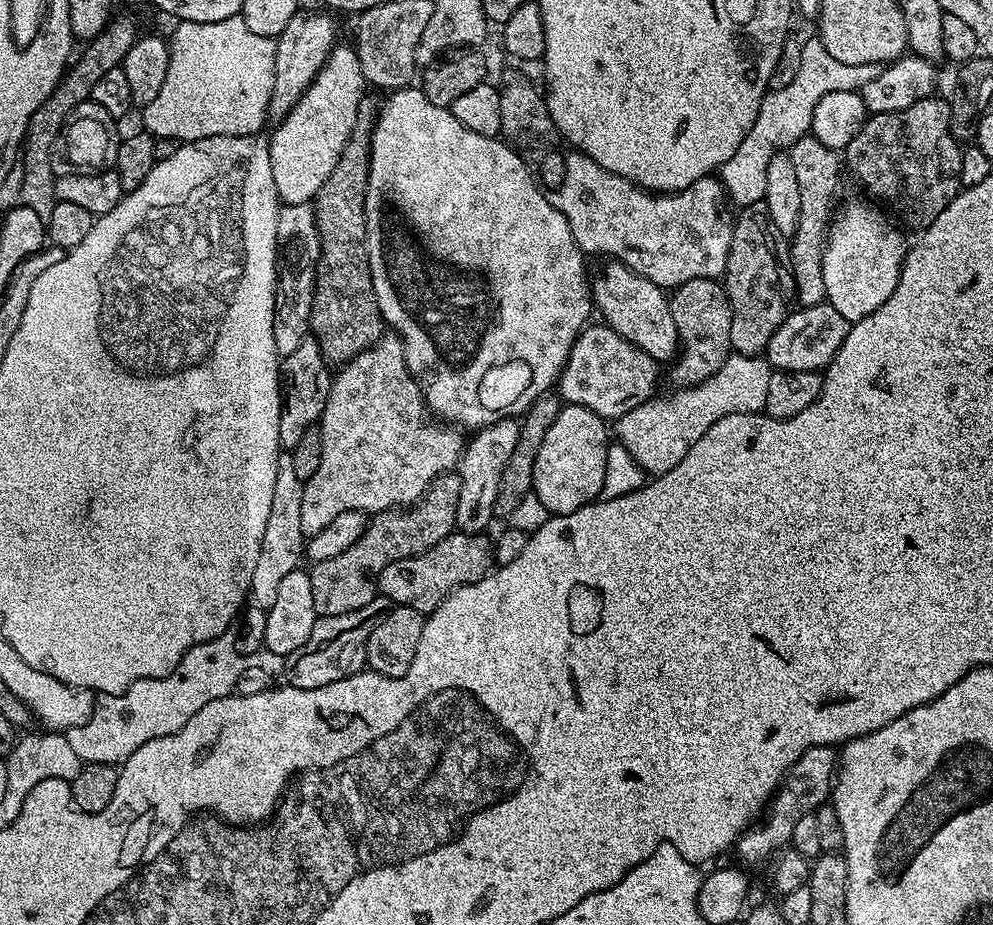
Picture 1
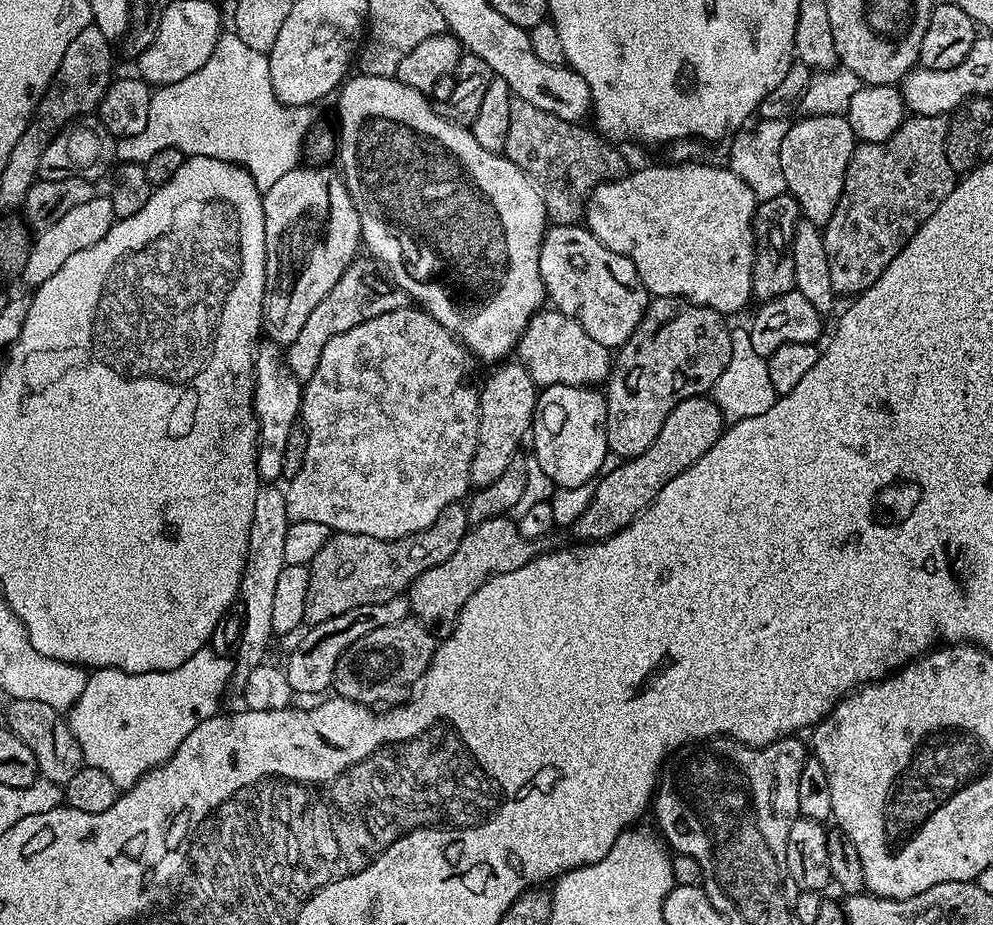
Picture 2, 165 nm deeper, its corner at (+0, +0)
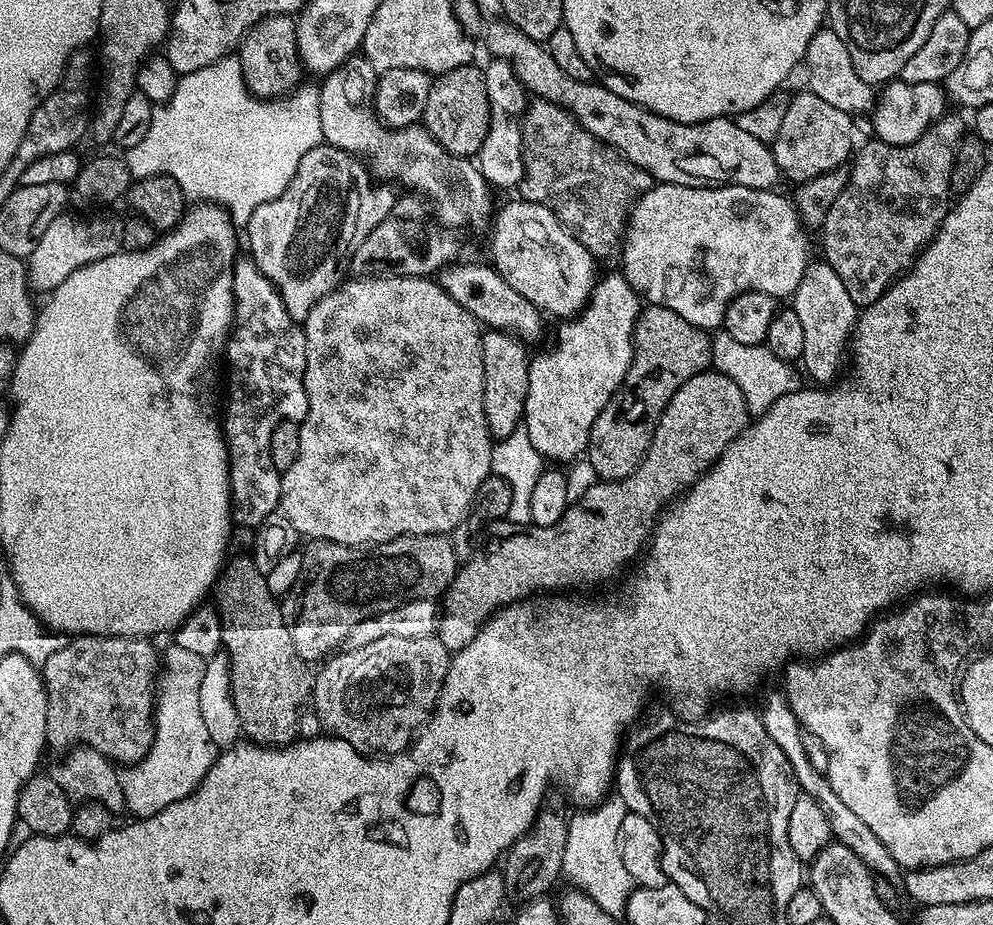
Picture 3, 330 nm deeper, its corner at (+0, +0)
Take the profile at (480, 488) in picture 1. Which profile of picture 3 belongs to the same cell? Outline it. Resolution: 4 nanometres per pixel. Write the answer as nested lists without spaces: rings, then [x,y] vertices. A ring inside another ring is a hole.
[[[507,330],[485,331],[481,335],[480,341],[482,342],[482,374],[484,375],[482,402],[486,410],[488,429],[492,431],[493,437],[499,438],[521,427],[524,418],[524,407],[526,406],[526,394],[530,386],[530,374],[528,373],[530,352],[524,349],[527,348],[525,341]]]

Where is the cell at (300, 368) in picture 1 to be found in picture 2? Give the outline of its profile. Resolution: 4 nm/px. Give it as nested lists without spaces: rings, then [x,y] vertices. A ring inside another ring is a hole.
[[[371,259],[353,260],[342,274],[342,278],[338,278],[334,290],[330,290],[330,294],[326,294],[326,298],[322,298],[322,302],[314,306],[314,311],[310,313],[310,318],[306,318],[298,338],[294,338],[294,342],[287,345],[283,358],[288,371],[298,381],[308,381],[314,374],[314,370],[318,370],[322,350],[326,350],[330,338],[338,338],[338,334],[346,334],[346,330],[354,330],[354,326],[366,322],[368,318],[378,318],[378,314],[390,314],[390,310],[407,308],[409,304],[407,294],[392,283],[387,275],[381,274]]]

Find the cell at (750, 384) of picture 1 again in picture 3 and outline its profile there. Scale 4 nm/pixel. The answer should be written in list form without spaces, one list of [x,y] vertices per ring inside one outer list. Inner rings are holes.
[[[723,330],[712,336],[711,367],[726,374],[730,382],[738,385],[738,390],[742,390],[742,398],[746,398],[749,413],[752,414],[767,412],[775,400],[796,391],[802,384],[801,373],[796,373],[789,361],[778,358],[778,354],[771,352],[764,344],[746,346],[746,342],[734,342],[734,338],[730,338],[730,334]]]

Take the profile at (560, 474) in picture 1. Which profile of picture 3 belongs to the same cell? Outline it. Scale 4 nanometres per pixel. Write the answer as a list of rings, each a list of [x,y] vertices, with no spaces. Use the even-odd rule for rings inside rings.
[[[623,274],[616,276],[601,275],[596,281],[596,289],[592,292],[588,303],[575,318],[568,318],[556,332],[556,341],[552,348],[545,350],[541,356],[533,355],[528,365],[530,386],[526,394],[526,406],[522,427],[530,434],[530,442],[534,442],[534,450],[543,456],[545,461],[575,461],[585,455],[590,438],[590,430],[602,414],[606,402],[622,386],[626,378],[626,370],[630,370],[632,361],[632,335],[636,329],[636,320],[640,317],[642,297],[632,288]]]

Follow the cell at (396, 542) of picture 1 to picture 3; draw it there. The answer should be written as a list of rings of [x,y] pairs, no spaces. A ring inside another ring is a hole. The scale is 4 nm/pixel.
[[[422,534],[421,536],[399,536],[397,540],[392,540],[388,544],[378,544],[375,546],[361,546],[359,548],[352,548],[348,544],[339,544],[338,542],[330,542],[329,540],[314,540],[303,549],[304,553],[304,569],[302,575],[302,588],[304,586],[304,593],[300,596],[300,613],[296,616],[296,624],[290,627],[290,638],[294,638],[294,650],[298,650],[298,654],[303,660],[309,662],[323,661],[325,658],[333,655],[347,641],[348,632],[354,626],[358,626],[358,622],[362,622],[371,616],[382,614],[386,610],[396,608],[403,601],[406,600],[436,600],[443,597],[444,593],[448,591],[450,582],[456,576],[456,569],[458,561],[454,554],[454,546],[451,539],[447,535],[441,534],[435,536],[434,534]]]

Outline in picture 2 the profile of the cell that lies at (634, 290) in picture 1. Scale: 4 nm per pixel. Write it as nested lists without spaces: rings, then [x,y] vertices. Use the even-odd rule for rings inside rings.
[[[552,224],[545,231],[538,266],[551,307],[566,314],[609,350],[619,350],[634,334],[648,309],[650,293],[634,262],[610,250],[587,227],[580,224]]]

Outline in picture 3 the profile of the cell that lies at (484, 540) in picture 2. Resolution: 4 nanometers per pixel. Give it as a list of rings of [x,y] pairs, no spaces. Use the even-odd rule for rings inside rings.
[[[709,370],[694,374],[690,382],[682,382],[674,398],[670,398],[666,410],[660,415],[640,467],[621,480],[594,483],[579,501],[569,503],[562,518],[554,522],[554,526],[532,526],[525,530],[511,522],[501,523],[500,536],[494,537],[485,548],[483,545],[457,567],[456,576],[442,597],[440,625],[436,628],[435,635],[442,646],[446,646],[449,654],[462,651],[470,646],[470,642],[474,642],[491,616],[509,604],[527,601],[531,592],[544,592],[547,588],[576,588],[579,584],[604,584],[607,580],[614,579],[627,560],[635,561],[645,551],[665,505],[687,492],[692,483],[716,463],[726,446],[730,446],[730,442],[741,436],[749,423],[746,398],[742,398],[742,390],[738,390],[738,385],[730,382],[726,374]]]

